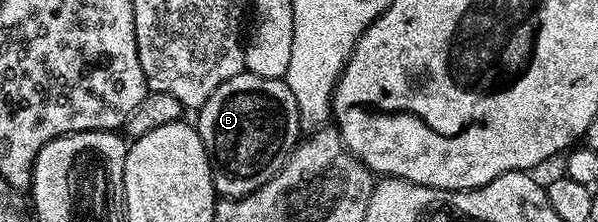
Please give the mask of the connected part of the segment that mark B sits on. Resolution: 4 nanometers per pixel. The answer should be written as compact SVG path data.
M245 70L241 75L224 81L224 85L220 85L220 89L216 89L212 97L208 97L208 101L197 115L198 136L204 141L210 158L210 170L214 173L214 190L219 196L228 199L250 195L256 189L260 189L260 185L272 181L272 177L280 173L280 169L300 142L296 97L292 97L292 89L288 89L285 79L256 77Z

